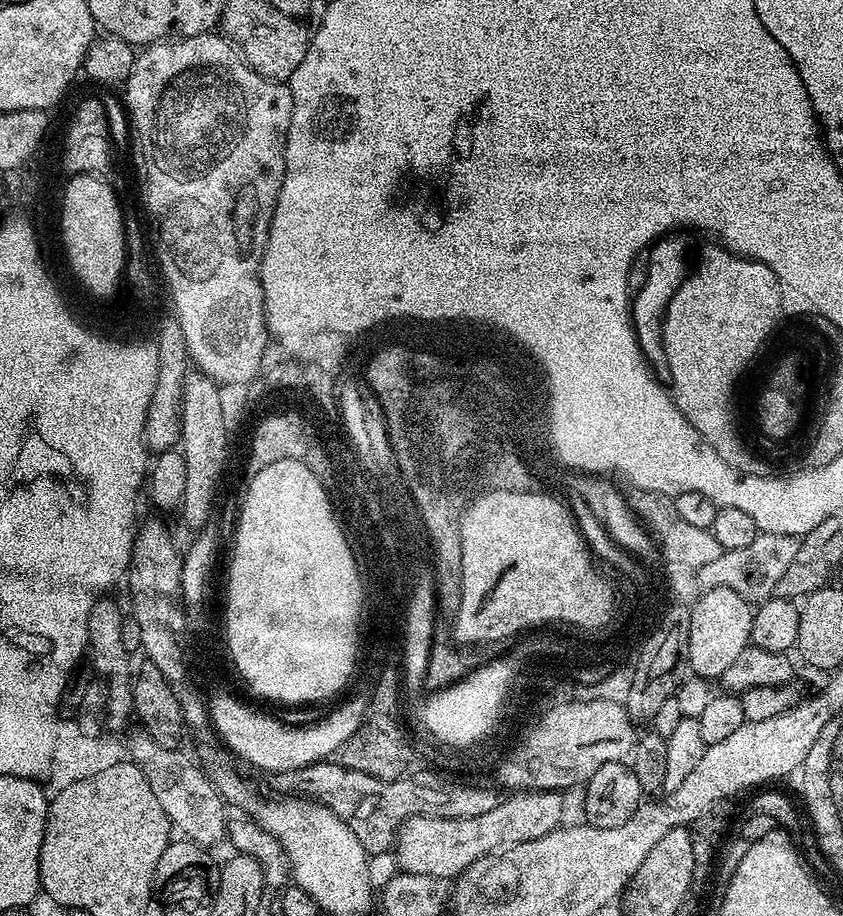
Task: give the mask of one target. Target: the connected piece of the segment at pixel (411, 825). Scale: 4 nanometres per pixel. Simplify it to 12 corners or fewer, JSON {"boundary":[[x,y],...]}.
{"boundary":[[520,790],[478,818],[412,816],[397,865],[454,878],[561,827],[559,791]]}

